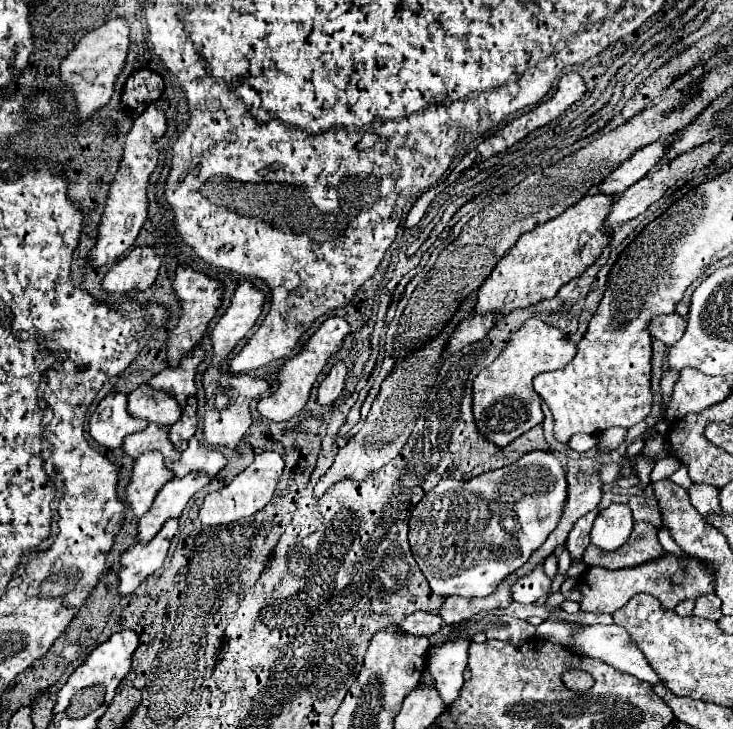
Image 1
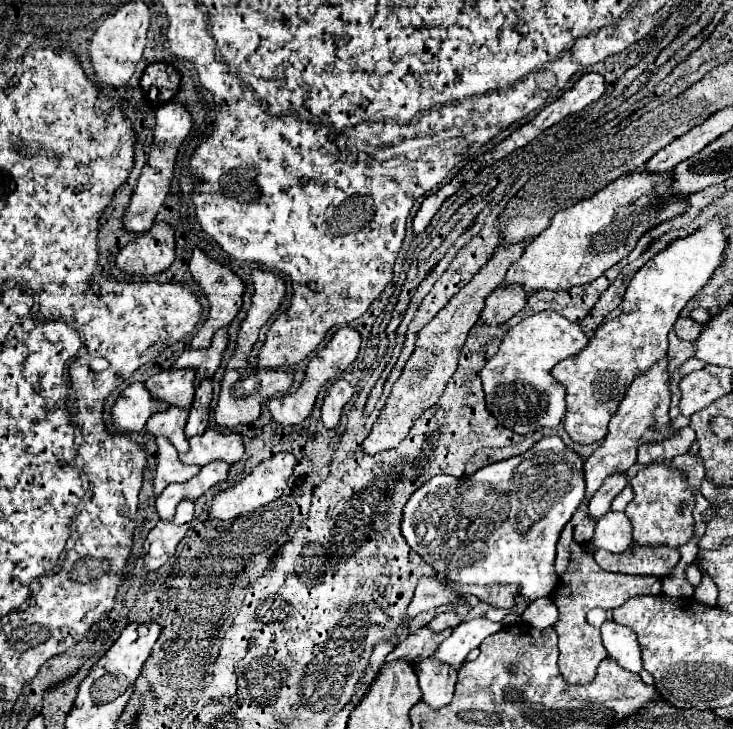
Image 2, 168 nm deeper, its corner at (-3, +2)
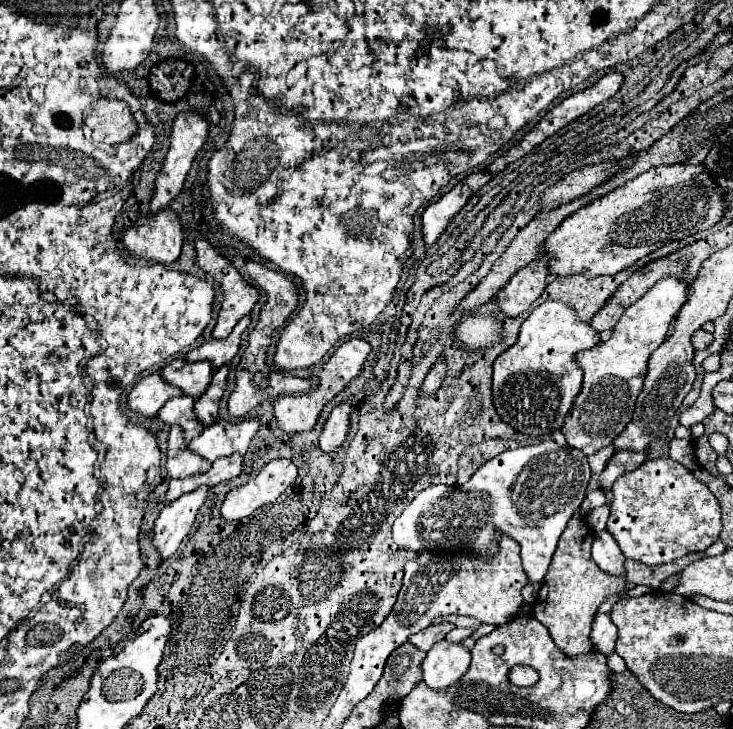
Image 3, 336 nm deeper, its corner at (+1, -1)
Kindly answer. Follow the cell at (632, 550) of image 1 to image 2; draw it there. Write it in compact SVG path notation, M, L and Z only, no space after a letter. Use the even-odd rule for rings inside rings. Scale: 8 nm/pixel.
M630 545L620 555L612 555L604 549L596 549L594 559L600 565L600 569L604 569L604 571L626 573L626 575L664 577L680 561L680 553L678 553L678 549L670 549L670 547L650 549L650 547Z

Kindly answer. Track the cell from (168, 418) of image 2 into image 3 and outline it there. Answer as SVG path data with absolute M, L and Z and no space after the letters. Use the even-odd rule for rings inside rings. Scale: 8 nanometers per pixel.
M190 396L172 398L158 412L158 418L164 424L168 424L168 426L178 424L182 428L182 434L184 434L184 442L186 444L204 430L204 428L200 428L200 424L196 424L196 418L192 416L192 404L194 404L194 400L196 398L190 398Z

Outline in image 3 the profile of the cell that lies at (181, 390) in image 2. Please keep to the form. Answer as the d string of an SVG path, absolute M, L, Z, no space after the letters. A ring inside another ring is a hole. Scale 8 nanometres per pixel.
M182 358L172 360L160 370L160 376L182 390L186 396L202 396L204 388L208 386L208 380L212 380L212 368L208 362L184 362Z

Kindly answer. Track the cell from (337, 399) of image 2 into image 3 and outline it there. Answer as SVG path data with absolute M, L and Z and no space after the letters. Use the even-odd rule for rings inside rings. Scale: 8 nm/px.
M340 402L328 414L328 418L324 422L324 428L322 428L322 434L320 434L320 448L324 452L338 450L342 446L342 442L346 440L350 410L352 410L352 406L348 402Z

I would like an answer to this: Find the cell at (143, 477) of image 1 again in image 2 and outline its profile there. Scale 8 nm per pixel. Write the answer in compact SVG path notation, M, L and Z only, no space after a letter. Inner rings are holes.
M156 437L158 445L158 471L154 479L154 493L160 495L160 491L166 489L168 483L184 483L190 477L194 477L202 467L200 465L186 465L178 459L176 447L166 437Z

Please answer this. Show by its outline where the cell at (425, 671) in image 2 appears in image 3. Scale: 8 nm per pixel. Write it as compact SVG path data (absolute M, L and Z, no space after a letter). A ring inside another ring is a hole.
M436 642L420 664L422 680L432 690L444 690L460 680L470 664L470 652L462 644Z

